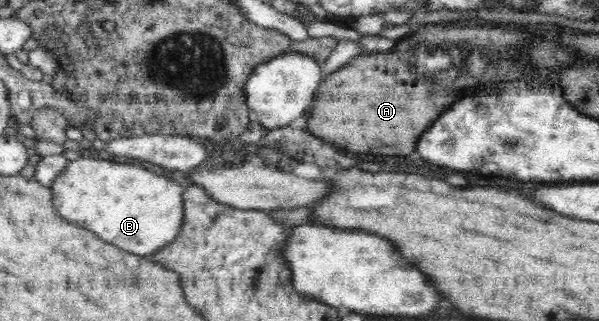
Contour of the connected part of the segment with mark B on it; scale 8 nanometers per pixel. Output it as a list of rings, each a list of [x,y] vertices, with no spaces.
[[[71,155],[66,168],[54,179],[50,189],[54,208],[64,220],[92,230],[102,240],[138,256],[149,257],[168,246],[178,236],[183,223],[183,187],[179,180],[164,178],[141,165]]]

